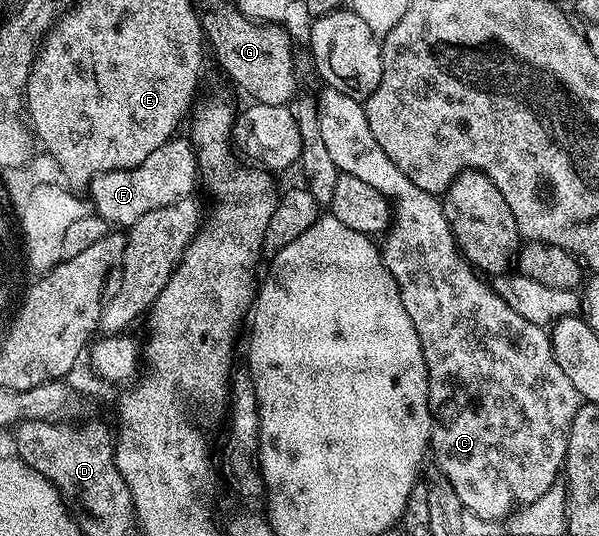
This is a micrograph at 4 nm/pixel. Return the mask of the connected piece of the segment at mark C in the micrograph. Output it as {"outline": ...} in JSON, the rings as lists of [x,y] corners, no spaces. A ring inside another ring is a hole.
{"outline":[[[326,87],[323,92],[318,103],[316,102],[318,128],[320,129],[320,141],[324,141],[324,146],[327,147],[332,161],[336,161],[341,174],[360,177],[360,181],[372,185],[372,189],[376,189],[376,193],[380,193],[392,204],[390,226],[381,240],[380,250],[384,265],[392,273],[392,277],[400,289],[400,301],[404,301],[404,309],[408,309],[408,317],[412,317],[412,325],[416,325],[416,337],[420,337],[420,345],[428,369],[428,397],[430,398],[429,408],[432,420],[429,450],[432,452],[432,459],[434,455],[435,461],[438,462],[435,463],[437,470],[441,471],[444,477],[448,477],[452,489],[456,489],[456,497],[460,497],[463,508],[469,514],[471,511],[475,520],[509,520],[516,509],[544,497],[544,493],[548,493],[548,489],[559,482],[566,462],[570,426],[578,412],[580,396],[576,393],[572,381],[568,381],[564,369],[560,369],[560,365],[556,365],[556,357],[552,353],[547,328],[538,327],[532,321],[524,321],[524,317],[520,317],[520,313],[515,313],[508,305],[508,301],[501,299],[495,293],[493,286],[479,272],[475,271],[471,264],[466,262],[466,258],[463,257],[458,249],[458,244],[454,241],[454,234],[450,232],[441,198],[431,191],[420,189],[420,185],[408,181],[408,177],[394,164],[392,157],[388,157],[388,153],[384,153],[384,149],[380,149],[376,137],[372,137],[372,129],[368,129],[365,106],[359,100],[348,97],[331,87]]]}

